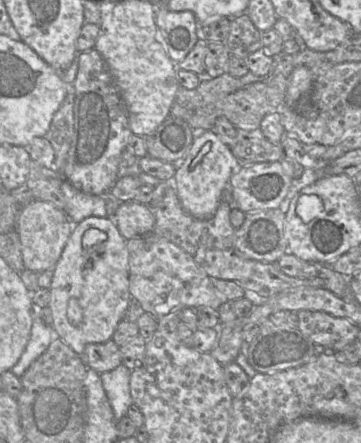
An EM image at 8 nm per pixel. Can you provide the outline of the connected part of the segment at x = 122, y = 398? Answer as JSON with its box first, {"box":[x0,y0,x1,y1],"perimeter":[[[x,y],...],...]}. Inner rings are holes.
{"box":[100,364,133,421],"perimeter":[[[120,364],[114,370],[100,374],[116,421],[127,416],[128,408],[133,403],[130,392],[131,372],[128,367]]]}

